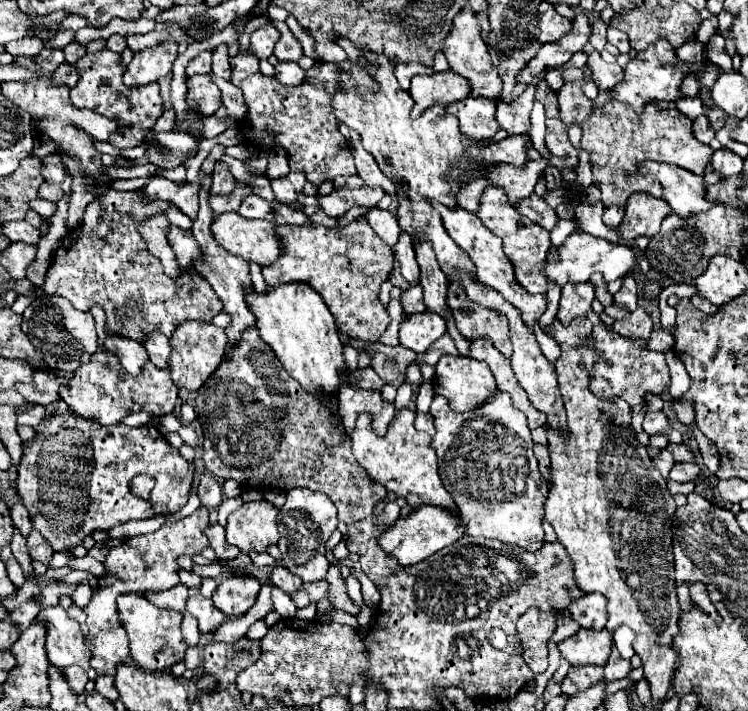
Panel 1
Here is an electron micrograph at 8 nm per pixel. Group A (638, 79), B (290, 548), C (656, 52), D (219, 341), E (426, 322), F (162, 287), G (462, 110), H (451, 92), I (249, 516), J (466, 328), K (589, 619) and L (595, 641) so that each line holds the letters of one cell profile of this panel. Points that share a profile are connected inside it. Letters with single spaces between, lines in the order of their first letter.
A C
B
D
E
F
G
H
I
J
K
L

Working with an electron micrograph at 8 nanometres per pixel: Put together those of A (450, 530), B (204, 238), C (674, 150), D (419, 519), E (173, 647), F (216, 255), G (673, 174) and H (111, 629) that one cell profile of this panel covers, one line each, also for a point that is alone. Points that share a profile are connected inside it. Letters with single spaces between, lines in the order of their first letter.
A D
B F
C
E
G
H

